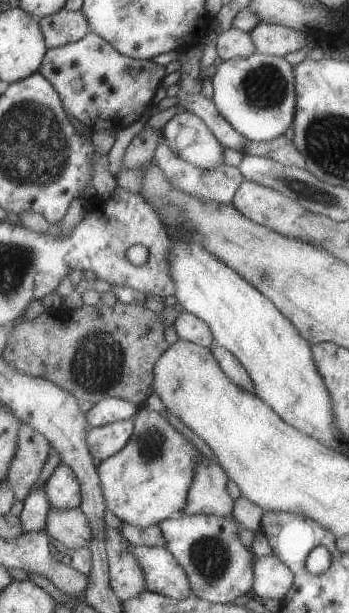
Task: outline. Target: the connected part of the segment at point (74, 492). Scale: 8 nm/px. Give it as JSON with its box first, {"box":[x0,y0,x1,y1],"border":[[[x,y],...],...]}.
{"box":[48,464,84,511],"border":[[[60,464],[48,482],[48,494],[54,509],[71,511],[84,504],[82,482],[68,465]]]}

